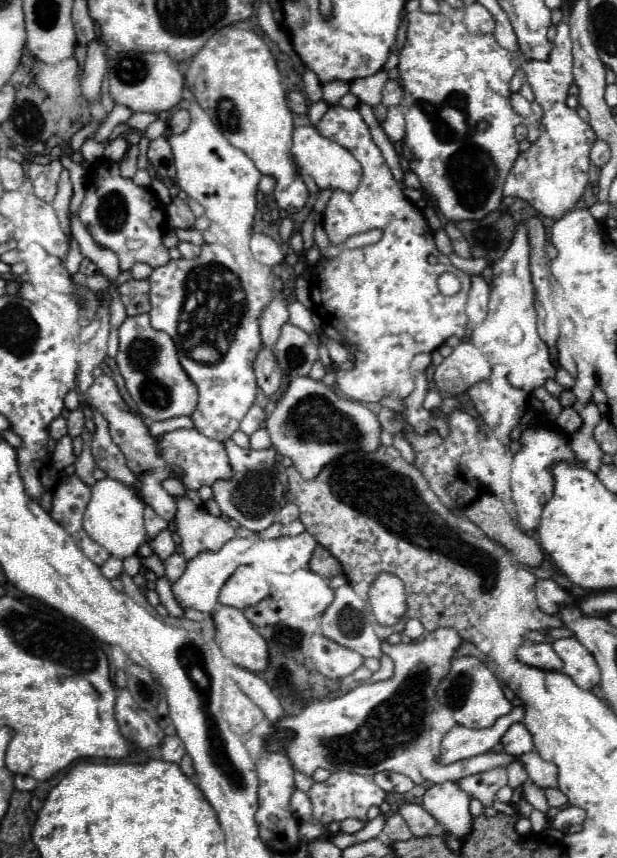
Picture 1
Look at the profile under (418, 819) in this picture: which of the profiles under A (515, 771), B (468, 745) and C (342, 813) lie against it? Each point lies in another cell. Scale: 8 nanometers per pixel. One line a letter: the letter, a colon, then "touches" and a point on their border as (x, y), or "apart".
A: apart
B: apart
C: apart

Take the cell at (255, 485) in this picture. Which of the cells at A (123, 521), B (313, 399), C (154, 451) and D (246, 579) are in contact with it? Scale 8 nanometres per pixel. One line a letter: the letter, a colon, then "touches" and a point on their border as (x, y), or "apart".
A: apart
B: touches (275, 449)
C: touches (229, 465)
D: apart

